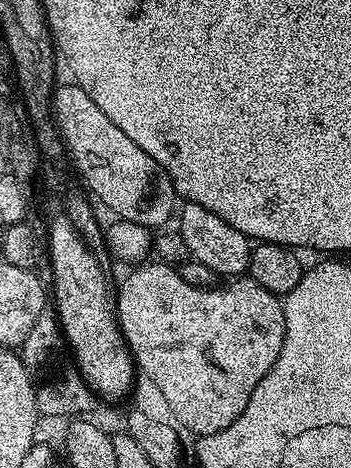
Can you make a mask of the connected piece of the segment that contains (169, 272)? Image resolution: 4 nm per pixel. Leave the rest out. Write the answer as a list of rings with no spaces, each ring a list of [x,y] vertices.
[[[159,261],[144,266],[137,266],[137,271],[125,277],[120,295],[118,291],[114,299],[120,330],[132,350],[139,374],[143,378],[145,375],[160,390],[165,405],[172,410],[171,418],[185,432],[193,431],[196,437],[218,433],[246,409],[250,393],[254,393],[258,381],[270,373],[282,353],[286,317],[281,296],[262,289],[262,285],[247,277],[233,278],[225,282],[228,283],[225,287],[196,287],[187,284],[175,266]]]

